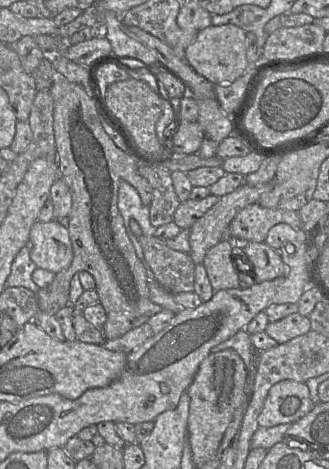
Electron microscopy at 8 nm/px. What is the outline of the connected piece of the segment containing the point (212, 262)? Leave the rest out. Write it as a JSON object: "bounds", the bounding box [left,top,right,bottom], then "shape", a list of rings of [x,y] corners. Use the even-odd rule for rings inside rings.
{"bounds":[203,239,239,291],"shape":[[[223,239],[206,253],[203,265],[215,291],[239,288],[239,274],[234,265],[235,242]]]}

